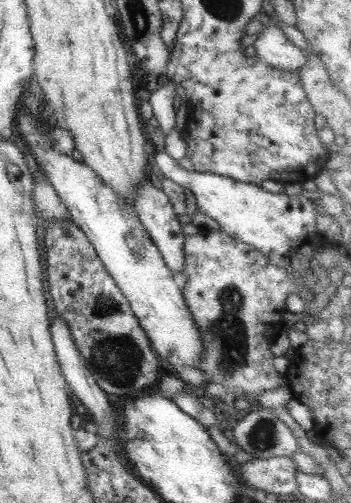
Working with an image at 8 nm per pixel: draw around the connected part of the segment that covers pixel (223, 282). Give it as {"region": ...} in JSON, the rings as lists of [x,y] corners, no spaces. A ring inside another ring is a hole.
{"region":[[[218,231],[198,233],[198,235],[184,236],[184,269],[181,274],[184,278],[180,282],[184,304],[192,316],[194,326],[202,338],[202,355],[194,365],[206,379],[206,386],[210,383],[220,383],[226,388],[225,393],[232,393],[234,399],[258,399],[258,394],[287,384],[282,373],[278,373],[273,365],[273,355],[270,353],[270,344],[283,327],[284,299],[286,294],[297,294],[305,304],[309,303],[315,291],[302,290],[295,283],[293,276],[271,264],[265,255],[253,249],[247,243],[232,239],[229,235]]]}

